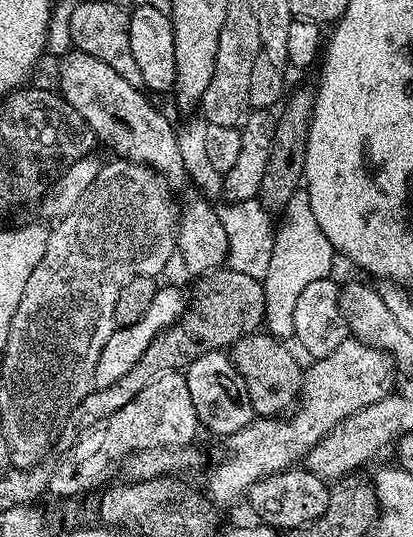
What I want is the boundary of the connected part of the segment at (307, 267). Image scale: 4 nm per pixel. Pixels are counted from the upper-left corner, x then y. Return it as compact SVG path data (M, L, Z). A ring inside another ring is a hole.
M275 234L274 247L270 256L269 271L262 279L263 295L266 297L266 312L264 313L265 329L267 333L281 340L288 340L294 336L295 305L302 296L302 290L316 280L331 275L333 260L336 260L335 250L326 239L325 234L320 238L300 238L300 242L292 242L292 246L280 246L280 235ZM300 242L320 242L320 246L308 246L308 250L320 250L320 258L316 254L300 254L304 246ZM280 250L288 250L288 254L280 254Z

